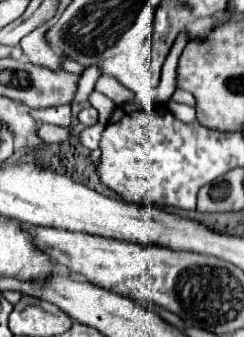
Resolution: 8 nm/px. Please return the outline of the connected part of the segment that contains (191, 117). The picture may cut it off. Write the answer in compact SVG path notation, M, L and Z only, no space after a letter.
M169 101L167 107L169 107L169 111L171 111L175 117L179 117L181 121L185 121L185 123L195 121L195 109L193 109L191 105L181 105L181 103L177 103L177 101Z

